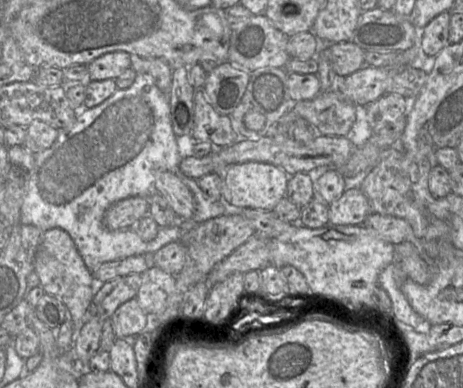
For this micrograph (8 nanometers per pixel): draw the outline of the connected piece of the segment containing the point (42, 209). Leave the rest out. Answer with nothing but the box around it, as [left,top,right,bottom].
[20,73,185,272]

